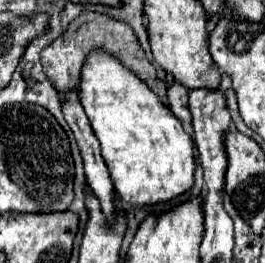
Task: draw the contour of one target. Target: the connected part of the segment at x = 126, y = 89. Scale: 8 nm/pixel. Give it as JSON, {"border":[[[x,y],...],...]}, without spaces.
{"border":[[[95,50],[89,54],[87,64],[81,72],[81,88],[79,100],[87,112],[91,128],[101,142],[101,154],[109,168],[113,186],[117,196],[133,208],[141,206],[155,206],[161,202],[169,202],[185,192],[189,192],[195,184],[195,158],[193,158],[193,140],[183,130],[181,122],[173,116],[167,102],[163,104],[155,92],[141,84],[141,80],[131,74],[117,58],[107,56],[103,50]]]}

